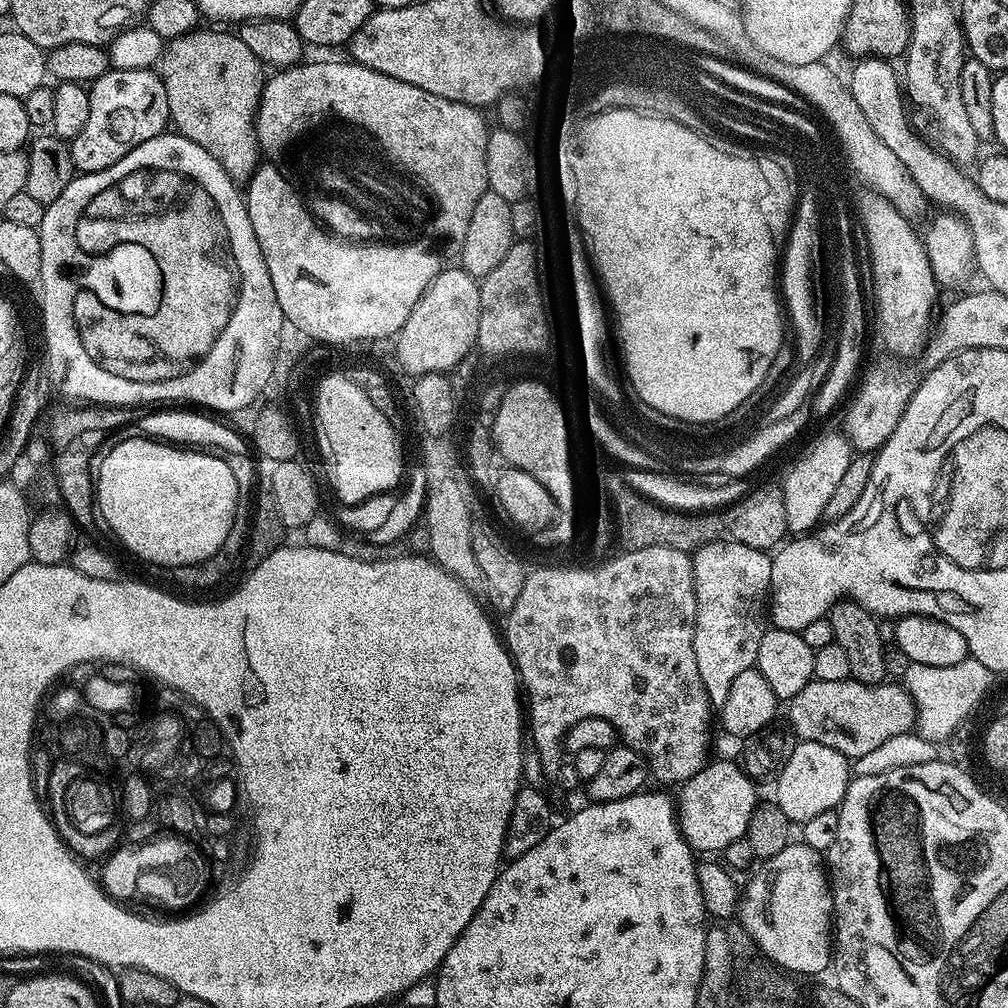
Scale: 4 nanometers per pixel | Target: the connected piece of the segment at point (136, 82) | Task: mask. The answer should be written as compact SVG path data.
M108 69L88 88L90 98L90 118L86 118L86 126L72 141L72 167L77 173L97 172L114 166L130 150L142 146L142 142L150 142L150 138L165 135L169 127L168 103L166 102L166 86L153 69L122 70Z

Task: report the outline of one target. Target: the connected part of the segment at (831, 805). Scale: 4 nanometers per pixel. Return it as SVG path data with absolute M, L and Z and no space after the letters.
M800 740L797 745L797 748L795 745L789 751L788 763L782 766L775 777L774 802L780 807L782 814L786 814L788 821L803 826L817 814L839 809L848 789L850 760L849 757L838 754L838 750L830 750L830 746L822 746L822 742Z

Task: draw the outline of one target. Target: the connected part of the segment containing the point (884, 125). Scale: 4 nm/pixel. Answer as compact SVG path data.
M878 55L857 59L855 64L857 69L856 99L859 100L860 107L864 108L866 120L870 122L874 132L882 138L882 142L886 142L886 146L890 146L890 150L894 150L894 154L898 154L898 158L902 158L902 166L906 166L906 170L910 172L919 186L923 187L929 195L932 193L958 204L961 208L959 211L969 218L980 208L980 202L986 199L986 194L982 194L975 179L968 177L967 180L957 169L959 168L957 165L936 151L914 131L914 124L910 119L909 109L906 107L906 92L902 87L902 80L897 69L895 72L891 68L893 65Z

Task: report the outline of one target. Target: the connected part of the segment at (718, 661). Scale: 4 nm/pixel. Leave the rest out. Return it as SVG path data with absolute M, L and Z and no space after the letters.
M721 538L702 546L694 553L692 569L696 575L696 629L694 630L694 659L698 661L698 674L706 686L708 700L718 710L730 695L730 685L742 670L753 667L758 658L758 646L766 631L766 605L770 600L772 583L770 570L772 556L767 551L735 544L733 540Z

